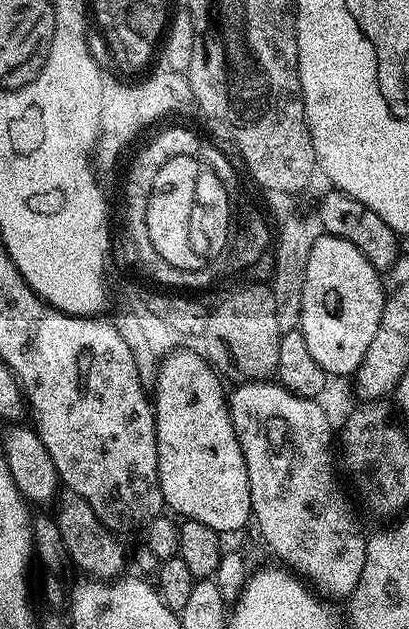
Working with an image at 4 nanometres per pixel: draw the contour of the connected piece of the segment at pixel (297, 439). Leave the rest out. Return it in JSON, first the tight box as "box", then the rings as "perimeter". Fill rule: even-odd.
{"box":[228,381,367,595],"perimeter":[[[242,381],[237,384],[238,387],[228,395],[230,404],[230,420],[234,426],[234,432],[238,438],[240,449],[244,453],[244,461],[248,469],[248,485],[250,486],[250,496],[252,497],[253,522],[258,522],[258,527],[262,530],[262,539],[268,546],[274,550],[275,560],[281,561],[289,568],[295,569],[299,574],[306,573],[323,592],[328,591],[332,595],[353,594],[355,587],[360,581],[360,573],[364,573],[364,557],[366,556],[367,532],[362,532],[360,524],[354,520],[354,507],[338,492],[338,479],[334,476],[334,459],[336,463],[336,435],[324,415],[324,409],[321,408],[317,399],[305,399],[299,395],[294,395],[287,388],[277,381]]]}

